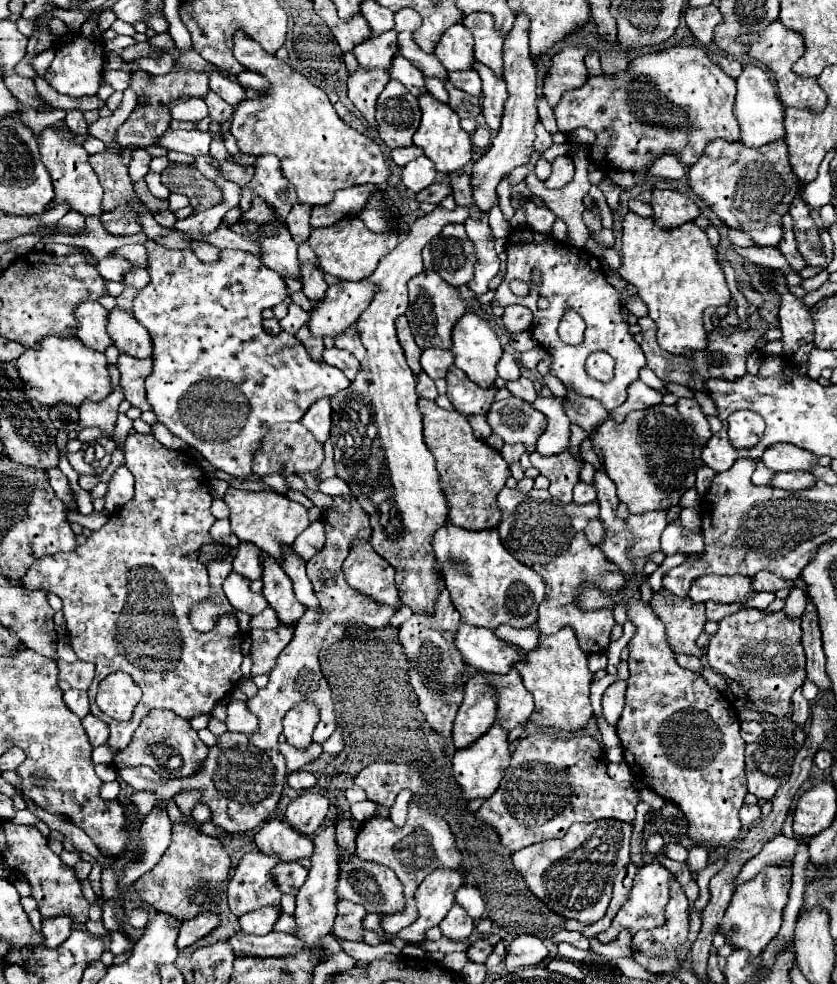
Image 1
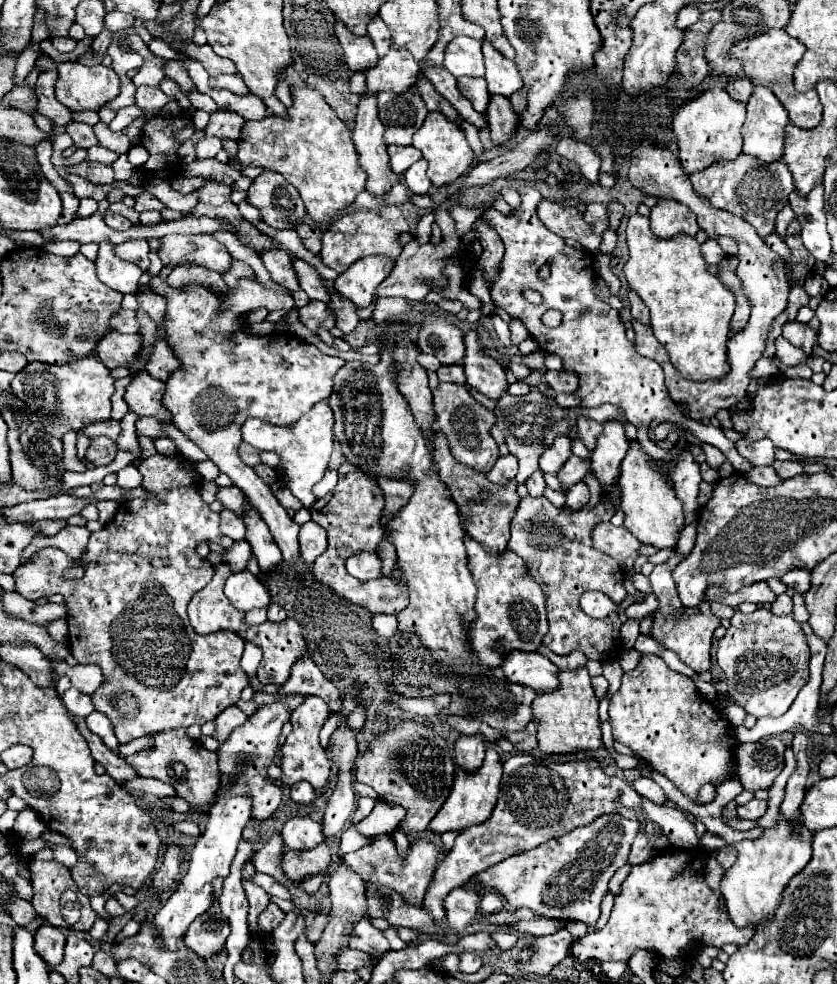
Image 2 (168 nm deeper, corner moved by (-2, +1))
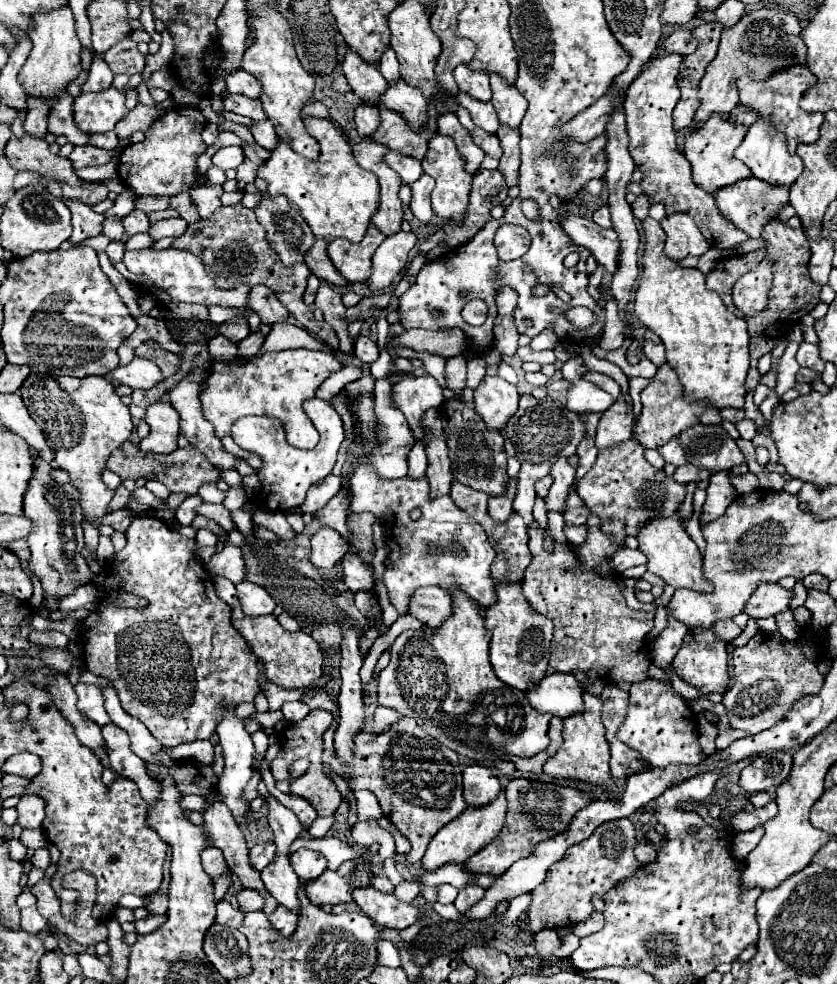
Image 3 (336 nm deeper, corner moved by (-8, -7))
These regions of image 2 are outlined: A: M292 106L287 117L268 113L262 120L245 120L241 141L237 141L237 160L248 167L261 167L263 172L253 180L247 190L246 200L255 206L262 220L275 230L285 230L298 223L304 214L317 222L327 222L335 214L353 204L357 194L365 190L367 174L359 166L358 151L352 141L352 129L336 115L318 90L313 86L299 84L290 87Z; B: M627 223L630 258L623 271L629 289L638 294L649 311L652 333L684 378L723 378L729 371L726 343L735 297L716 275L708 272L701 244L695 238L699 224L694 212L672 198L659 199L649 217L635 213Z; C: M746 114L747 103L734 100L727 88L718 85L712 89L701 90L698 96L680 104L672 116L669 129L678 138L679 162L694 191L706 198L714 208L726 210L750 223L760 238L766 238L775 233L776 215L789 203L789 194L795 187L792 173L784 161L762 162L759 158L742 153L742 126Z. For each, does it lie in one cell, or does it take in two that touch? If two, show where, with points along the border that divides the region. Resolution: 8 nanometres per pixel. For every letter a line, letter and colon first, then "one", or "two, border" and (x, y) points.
A: two, border (264, 169), (273, 169), (280, 173), (294, 187), (299, 193), (307, 213)
B: two, border (649, 217), (649, 228), (660, 238), (669, 238), (679, 233), (687, 233), (694, 237)
C: two, border (741, 153), (733, 159), (721, 158), (703, 169), (688, 175)

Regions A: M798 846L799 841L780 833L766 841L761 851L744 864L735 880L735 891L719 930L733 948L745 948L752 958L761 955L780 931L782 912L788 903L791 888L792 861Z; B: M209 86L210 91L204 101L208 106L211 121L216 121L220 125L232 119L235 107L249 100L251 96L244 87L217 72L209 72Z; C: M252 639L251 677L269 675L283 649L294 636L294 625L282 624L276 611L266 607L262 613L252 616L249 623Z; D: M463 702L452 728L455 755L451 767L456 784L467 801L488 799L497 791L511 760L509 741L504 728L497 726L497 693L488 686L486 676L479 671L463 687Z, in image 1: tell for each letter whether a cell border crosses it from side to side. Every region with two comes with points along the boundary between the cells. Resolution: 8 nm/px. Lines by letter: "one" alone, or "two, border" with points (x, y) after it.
A: two, border (791, 862), (766, 866), (751, 878), (735, 886)
B: two, border (210, 90), (213, 90), (234, 108)
C: two, border (281, 624), (270, 629), (250, 629)
D: two, border (495, 724), (468, 746), (455, 750)

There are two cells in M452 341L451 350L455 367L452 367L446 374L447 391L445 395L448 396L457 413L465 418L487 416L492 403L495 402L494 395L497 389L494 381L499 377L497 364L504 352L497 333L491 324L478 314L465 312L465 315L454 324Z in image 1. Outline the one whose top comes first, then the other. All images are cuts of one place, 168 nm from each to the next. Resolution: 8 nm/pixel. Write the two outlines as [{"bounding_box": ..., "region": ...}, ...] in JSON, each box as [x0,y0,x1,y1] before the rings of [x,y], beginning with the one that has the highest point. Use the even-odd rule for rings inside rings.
[{"bounding_box":[452,312,503,388],"region":[[[465,312],[460,320],[454,324],[452,331],[452,353],[454,366],[466,374],[467,379],[482,388],[494,386],[494,381],[499,377],[497,373],[498,360],[502,358],[503,348],[495,329],[489,322],[474,312]]]},{"bounding_box":[445,367,495,418],"region":[[[452,367],[445,378],[447,391],[452,407],[465,418],[487,416],[492,403],[495,402],[495,386],[482,388],[467,379],[466,374],[458,367]]]}]

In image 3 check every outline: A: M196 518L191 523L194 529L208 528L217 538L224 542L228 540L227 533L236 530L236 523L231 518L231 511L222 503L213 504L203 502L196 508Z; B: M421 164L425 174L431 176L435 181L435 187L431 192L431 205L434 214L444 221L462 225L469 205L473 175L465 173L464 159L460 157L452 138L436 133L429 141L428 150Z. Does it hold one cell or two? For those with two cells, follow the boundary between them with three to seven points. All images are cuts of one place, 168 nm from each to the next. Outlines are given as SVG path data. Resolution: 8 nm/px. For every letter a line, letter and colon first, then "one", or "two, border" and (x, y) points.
A: two, border (198, 515), (200, 514), (214, 520), (227, 532)
B: one

